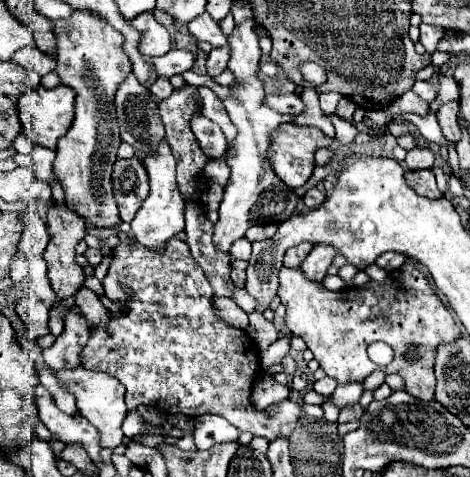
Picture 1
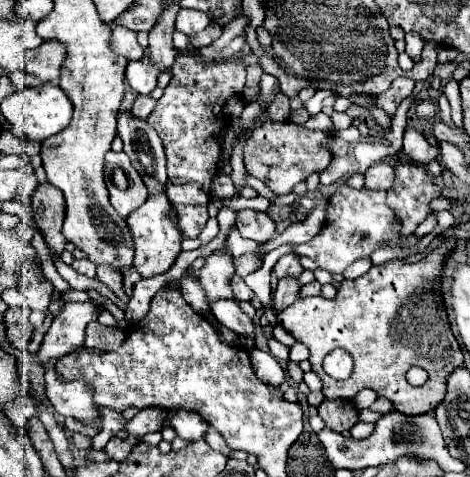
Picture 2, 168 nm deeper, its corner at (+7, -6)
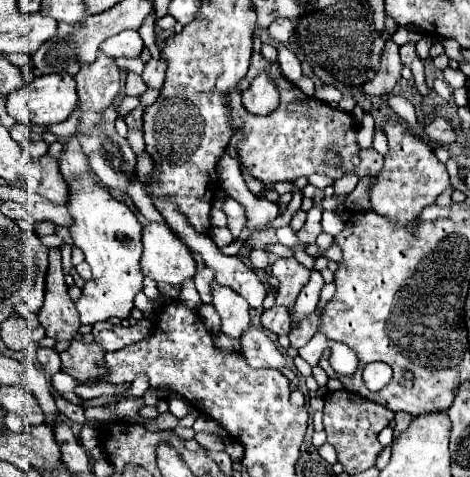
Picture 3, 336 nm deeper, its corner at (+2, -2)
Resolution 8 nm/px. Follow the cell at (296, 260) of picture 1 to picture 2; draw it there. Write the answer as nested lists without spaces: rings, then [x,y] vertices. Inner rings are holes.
[[[289,253],[289,255],[283,255],[283,257],[275,263],[273,273],[275,273],[275,277],[299,277],[299,275],[303,273],[303,267],[301,267],[301,263],[297,261],[297,257],[295,257],[293,253]]]

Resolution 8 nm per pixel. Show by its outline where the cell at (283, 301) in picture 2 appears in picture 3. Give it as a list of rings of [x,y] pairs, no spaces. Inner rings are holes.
[[[274,305],[272,309],[266,309],[262,313],[262,325],[270,331],[274,331],[276,335],[286,335],[290,331],[290,315],[286,311],[286,307],[282,305]]]

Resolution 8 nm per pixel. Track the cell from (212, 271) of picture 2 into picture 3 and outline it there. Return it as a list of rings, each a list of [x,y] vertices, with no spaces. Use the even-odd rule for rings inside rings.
[[[212,281],[212,305],[222,319],[222,331],[230,337],[240,337],[240,333],[250,323],[250,305],[230,287],[222,287]]]

